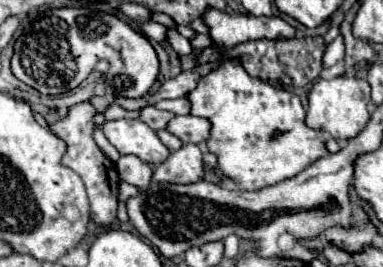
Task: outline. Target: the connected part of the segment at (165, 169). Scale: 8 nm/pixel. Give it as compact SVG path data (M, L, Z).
M183 144L177 152L159 164L153 170L155 182L173 182L173 184L193 184L205 176L203 156L197 144Z

